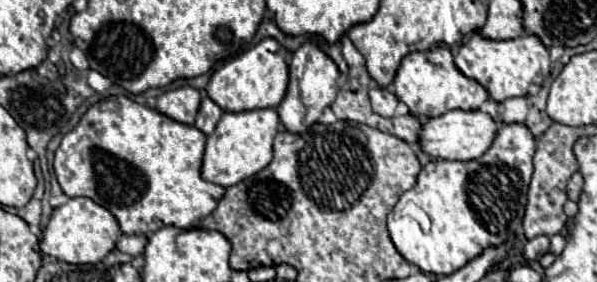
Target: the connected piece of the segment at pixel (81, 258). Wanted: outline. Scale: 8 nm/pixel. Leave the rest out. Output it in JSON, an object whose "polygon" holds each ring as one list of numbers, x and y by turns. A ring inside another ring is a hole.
{"polygon":[[70,198,64,206,52,212,50,222,40,238,40,250,42,254,54,256,68,264,96,264,114,250,118,236,120,226,104,206,96,204,90,198]]}

